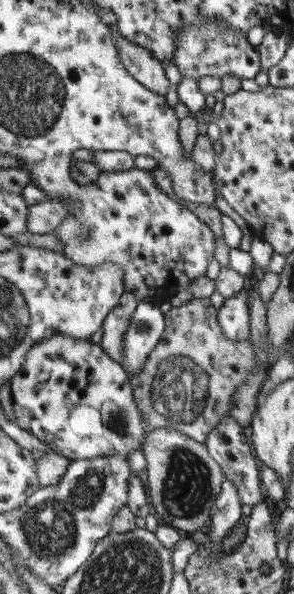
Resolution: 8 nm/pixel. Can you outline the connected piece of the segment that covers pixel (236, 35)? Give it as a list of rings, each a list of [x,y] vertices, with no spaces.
[[[209,19],[201,25],[181,27],[178,33],[178,51],[174,56],[174,65],[182,73],[182,80],[177,86],[178,99],[184,103],[191,113],[205,107],[205,96],[199,87],[199,79],[206,75],[224,77],[232,75],[243,79],[254,79],[260,71],[261,57],[257,47],[248,42],[247,34],[235,31],[232,27],[223,27],[219,19]]]

